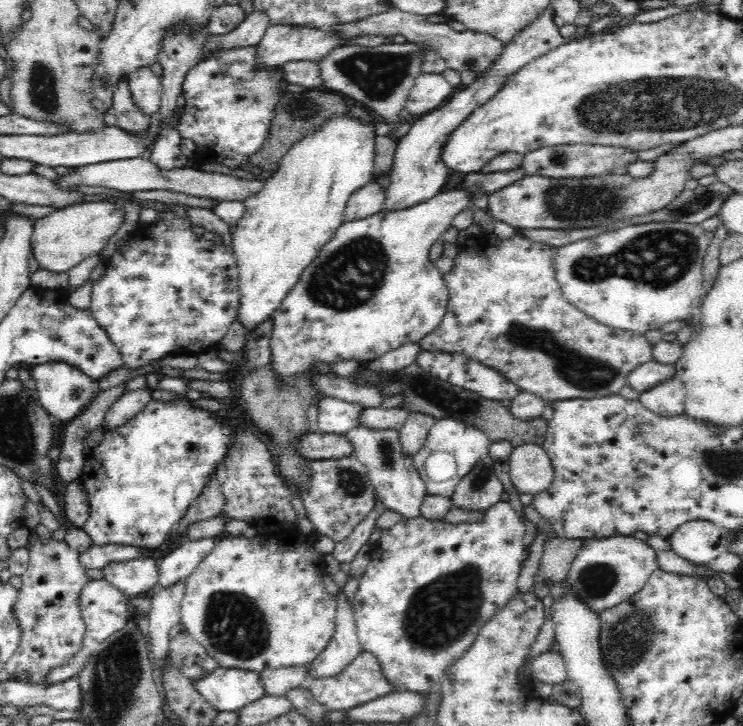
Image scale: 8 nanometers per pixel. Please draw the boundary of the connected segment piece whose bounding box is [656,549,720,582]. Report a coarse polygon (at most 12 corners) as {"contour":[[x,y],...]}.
{"contour":[[672,549],[656,550],[658,569],[668,574],[702,578],[720,573],[695,565]]}

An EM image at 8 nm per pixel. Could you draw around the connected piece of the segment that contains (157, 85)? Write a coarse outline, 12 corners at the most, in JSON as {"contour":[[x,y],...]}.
{"contour":[[149,66],[127,75],[135,105],[144,114],[160,108],[162,85]]}

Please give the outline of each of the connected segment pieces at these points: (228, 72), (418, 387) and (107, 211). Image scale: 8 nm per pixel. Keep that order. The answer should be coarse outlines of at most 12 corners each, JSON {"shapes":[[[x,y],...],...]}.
{"shapes":[[[257,44],[212,50],[182,82],[194,166],[232,171],[288,93]],[[416,363],[360,365],[352,381],[436,420],[458,420],[491,443],[543,446],[549,422],[520,421],[500,401],[452,386]],[[83,202],[32,224],[39,268],[67,272],[100,252],[126,203]]]}

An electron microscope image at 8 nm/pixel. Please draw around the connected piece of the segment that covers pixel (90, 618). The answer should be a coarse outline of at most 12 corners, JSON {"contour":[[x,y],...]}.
{"contour":[[104,578],[80,591],[86,637],[101,643],[132,619]]}

